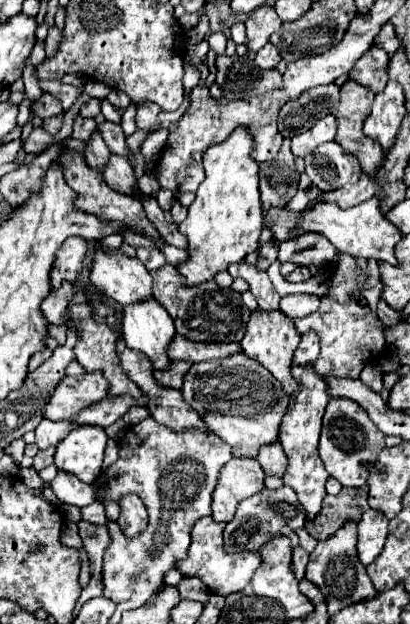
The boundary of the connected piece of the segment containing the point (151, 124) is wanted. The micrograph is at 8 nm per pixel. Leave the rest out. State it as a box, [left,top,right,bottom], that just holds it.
[136,103,160,129]

